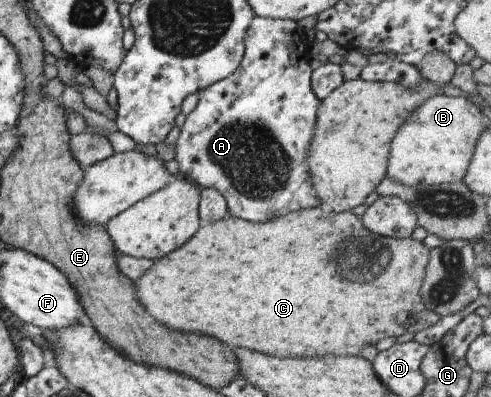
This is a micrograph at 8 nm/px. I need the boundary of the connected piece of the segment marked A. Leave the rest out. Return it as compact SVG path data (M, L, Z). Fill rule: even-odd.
M253 18L247 26L245 54L239 68L198 92L199 102L181 127L175 146L175 159L181 174L203 188L221 192L231 217L263 223L289 212L321 206L307 164L321 101L312 89L309 38L304 31L296 20Z

